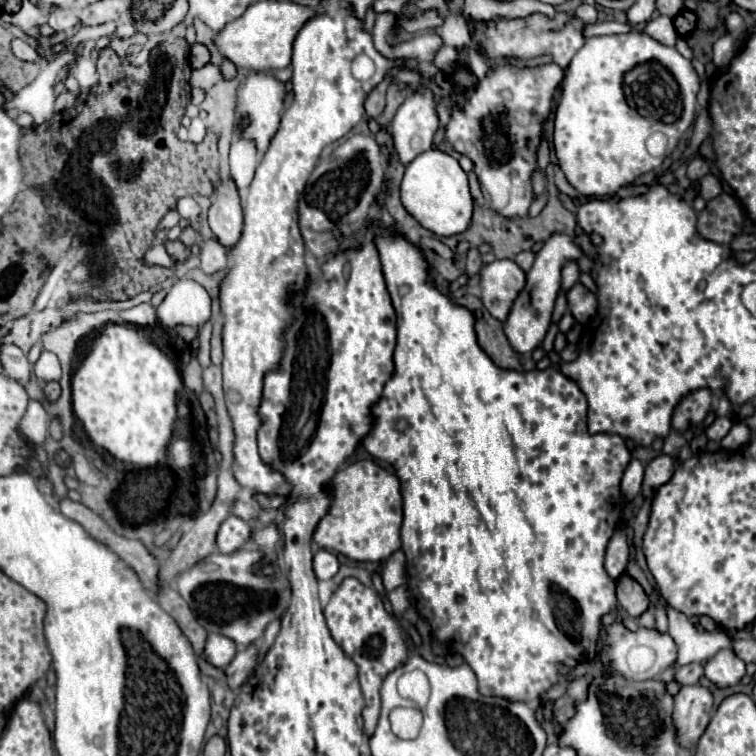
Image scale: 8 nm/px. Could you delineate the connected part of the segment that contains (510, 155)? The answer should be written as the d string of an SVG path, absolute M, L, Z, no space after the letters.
M551 62L537 68L495 66L471 92L467 92L465 110L453 110L445 126L445 142L459 154L475 162L475 172L499 168L511 180L509 202L505 208L493 208L503 218L523 218L531 206L531 172L537 168L537 146L543 124L551 112L555 88L563 80L563 70Z

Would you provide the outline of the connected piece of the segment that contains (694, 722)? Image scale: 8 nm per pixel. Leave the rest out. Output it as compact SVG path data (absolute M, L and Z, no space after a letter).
M683 686L675 696L675 734L677 742L687 748L695 748L701 734L709 724L709 712L713 708L713 696L703 686Z

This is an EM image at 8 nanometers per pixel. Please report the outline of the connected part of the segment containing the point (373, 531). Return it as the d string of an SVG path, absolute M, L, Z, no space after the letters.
M361 460L337 470L331 478L331 504L313 532L313 542L357 562L383 562L401 548L401 522L399 480L373 460Z

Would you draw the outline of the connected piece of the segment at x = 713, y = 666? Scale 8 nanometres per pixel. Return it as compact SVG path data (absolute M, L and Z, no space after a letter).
M723 648L711 656L705 666L705 676L717 686L733 686L745 676L745 662L733 652L733 648Z

